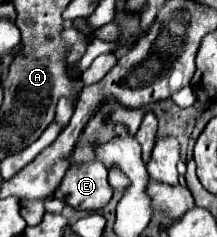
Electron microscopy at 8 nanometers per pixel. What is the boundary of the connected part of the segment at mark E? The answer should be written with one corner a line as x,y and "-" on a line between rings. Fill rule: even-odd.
102,162
72,164
56,190
66,202
78,210
100,210
112,198
114,188
108,182
108,168

